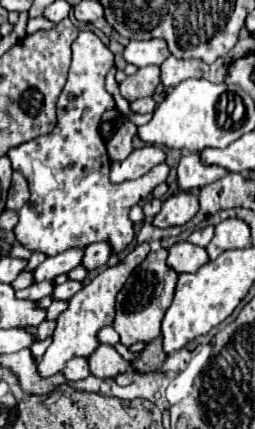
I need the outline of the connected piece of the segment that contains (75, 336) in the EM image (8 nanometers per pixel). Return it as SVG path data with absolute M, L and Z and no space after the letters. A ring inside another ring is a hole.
M144 241L144 243L138 243L132 251L128 251L128 255L112 265L112 267L106 267L104 271L100 271L82 291L78 291L72 299L70 299L70 305L68 309L58 317L58 325L54 329L54 335L52 335L52 345L46 349L42 361L38 363L38 371L42 373L42 377L50 377L58 371L64 369L66 361L76 357L76 355L82 355L82 357L88 357L92 355L100 341L98 341L98 331L104 327L104 325L112 325L114 323L114 303L116 303L116 295L118 291L124 287L128 275L142 263L142 259L150 253L150 245Z

